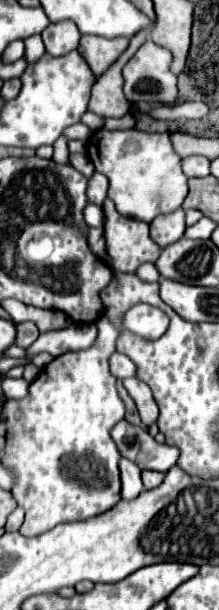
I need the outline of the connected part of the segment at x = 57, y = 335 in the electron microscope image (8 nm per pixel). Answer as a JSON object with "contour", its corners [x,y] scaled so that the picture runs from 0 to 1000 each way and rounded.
{"contour":[[[333,528],[315,538],[178,548],[178,554],[142,564],[142,570],[123,577],[132,577],[132,584],[151,584],[169,577],[224,577],[233,584],[260,587],[324,574],[406,570],[434,561],[434,554],[443,554],[434,531],[379,531],[379,528],[342,531]]]}

